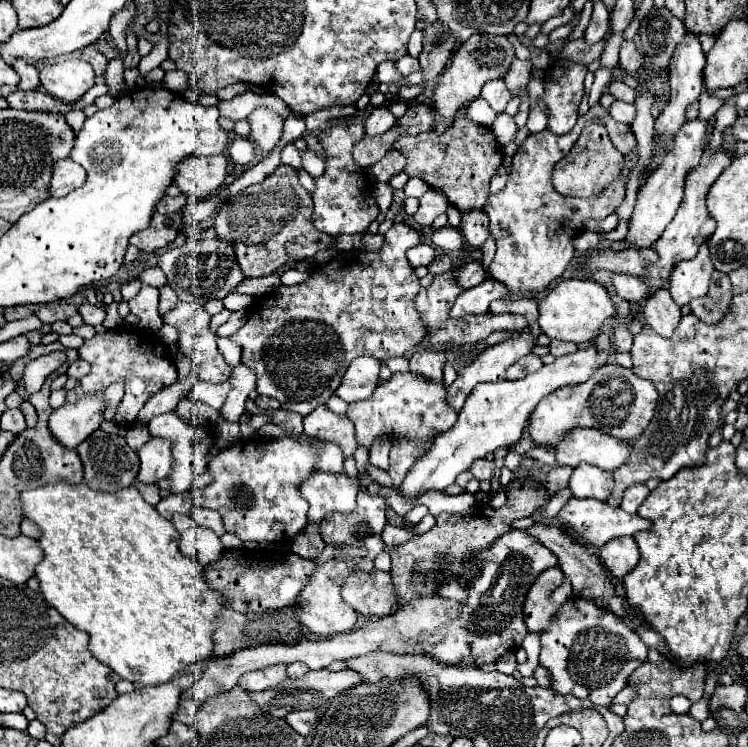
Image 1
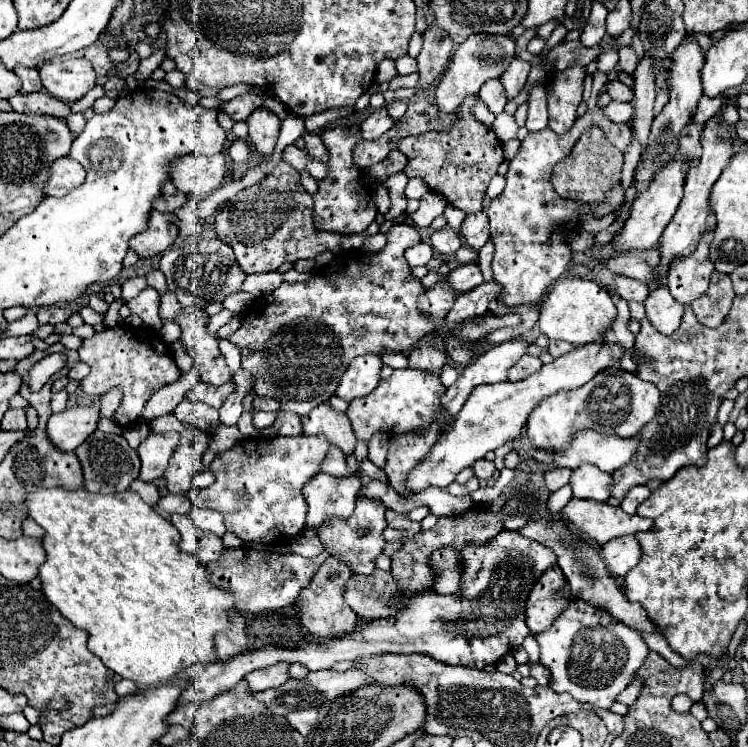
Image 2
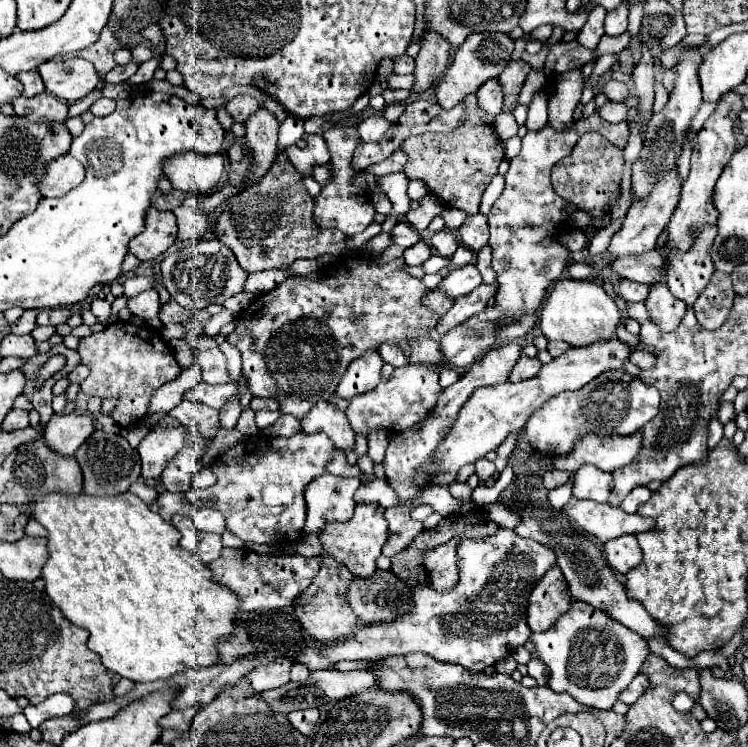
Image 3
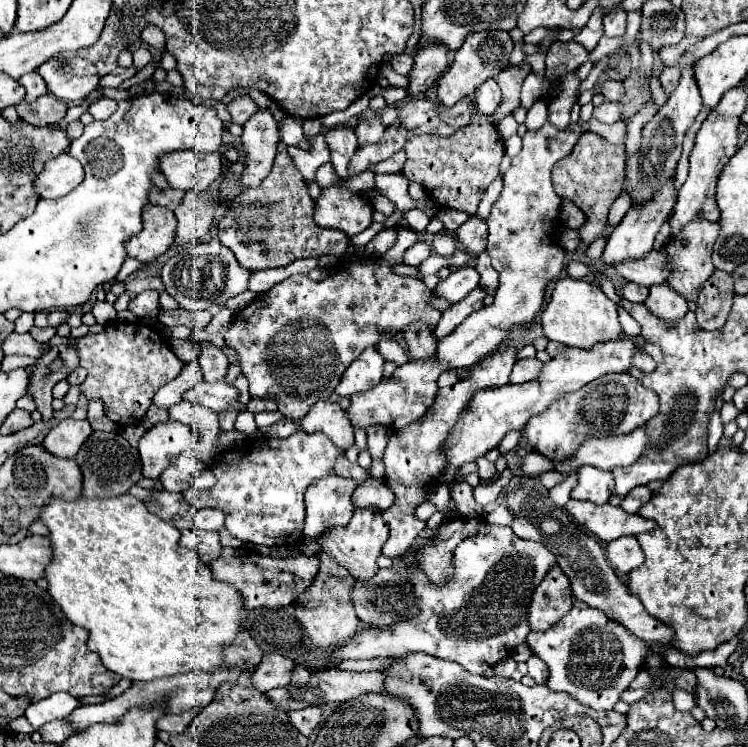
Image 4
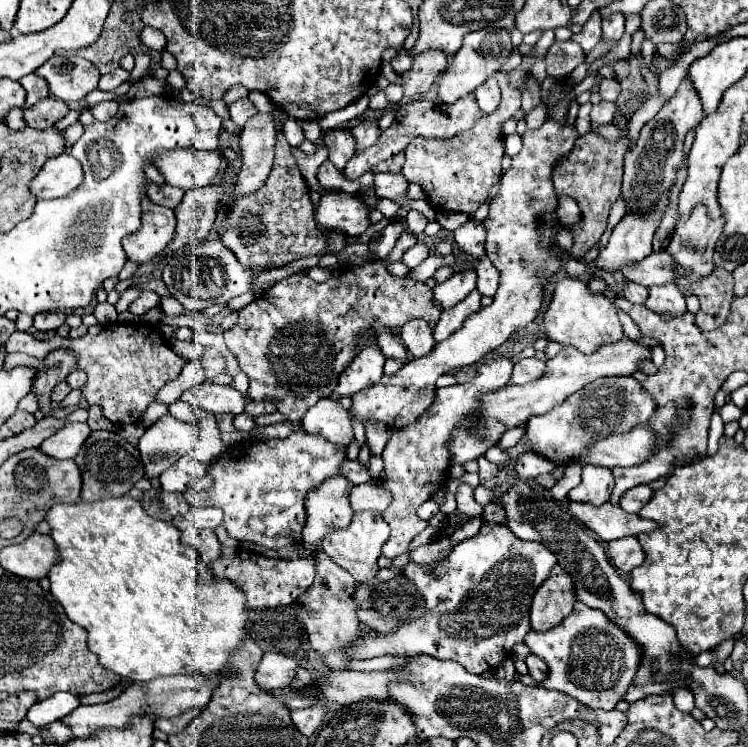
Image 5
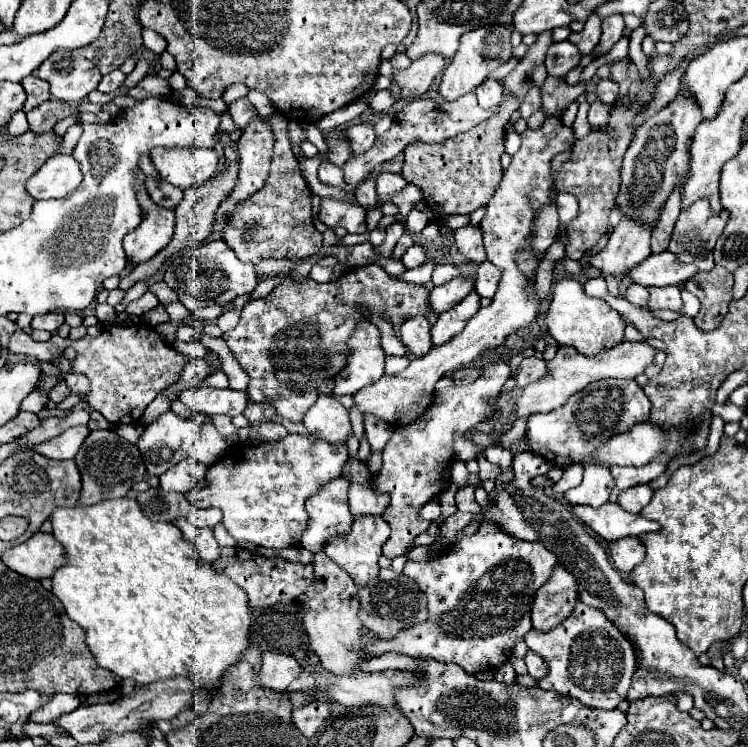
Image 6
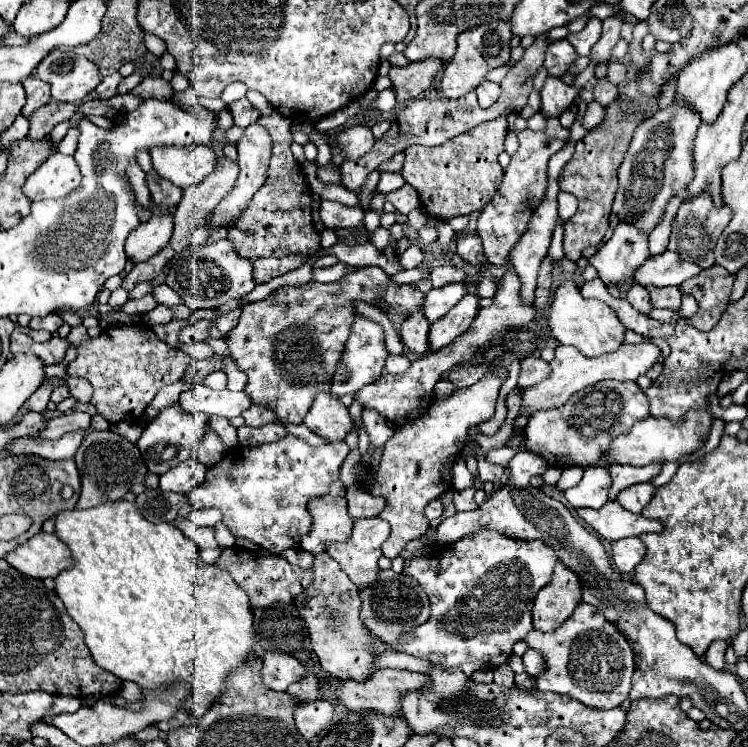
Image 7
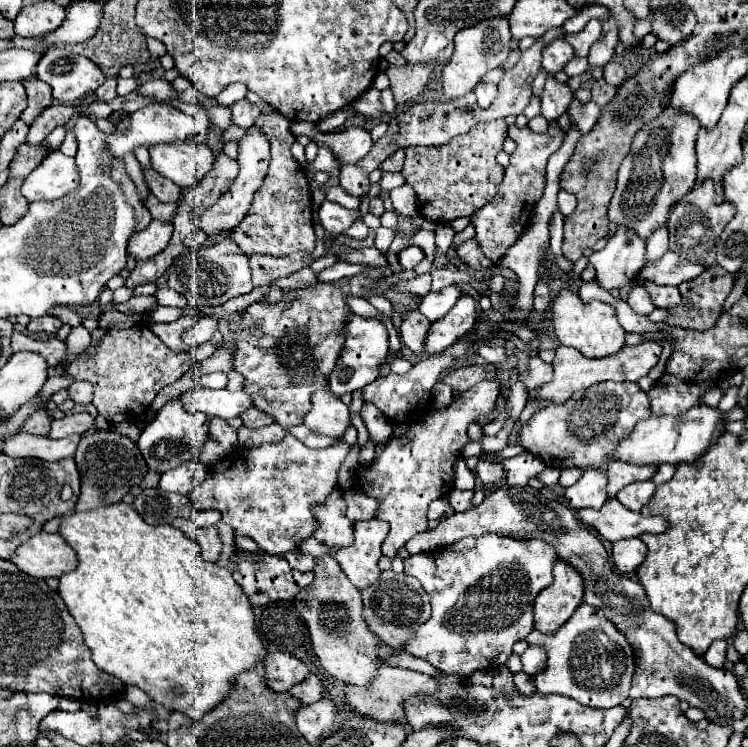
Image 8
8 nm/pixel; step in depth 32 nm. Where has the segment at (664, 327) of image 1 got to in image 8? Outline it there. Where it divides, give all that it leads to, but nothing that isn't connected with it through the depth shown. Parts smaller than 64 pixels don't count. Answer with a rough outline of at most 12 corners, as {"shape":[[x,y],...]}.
{"shape":[[646,284],[656,308],[680,304],[676,286]]}

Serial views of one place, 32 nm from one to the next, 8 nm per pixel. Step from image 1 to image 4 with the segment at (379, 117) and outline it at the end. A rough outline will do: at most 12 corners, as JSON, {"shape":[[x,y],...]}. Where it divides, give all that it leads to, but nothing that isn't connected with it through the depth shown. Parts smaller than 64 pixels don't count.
{"shape":[[382,118],[362,120],[356,126],[360,146],[382,138]]}

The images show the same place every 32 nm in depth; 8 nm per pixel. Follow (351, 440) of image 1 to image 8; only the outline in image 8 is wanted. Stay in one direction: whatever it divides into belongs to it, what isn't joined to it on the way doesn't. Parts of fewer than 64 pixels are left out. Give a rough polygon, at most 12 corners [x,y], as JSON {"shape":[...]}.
{"shape":[[316,392],[304,424],[342,440],[352,426],[348,406],[332,392]]}

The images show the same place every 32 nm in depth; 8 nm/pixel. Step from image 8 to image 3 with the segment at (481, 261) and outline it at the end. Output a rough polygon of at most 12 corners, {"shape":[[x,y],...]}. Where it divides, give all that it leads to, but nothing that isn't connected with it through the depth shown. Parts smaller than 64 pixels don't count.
{"shape":[[484,214],[468,216],[458,236],[470,250],[488,244]]}

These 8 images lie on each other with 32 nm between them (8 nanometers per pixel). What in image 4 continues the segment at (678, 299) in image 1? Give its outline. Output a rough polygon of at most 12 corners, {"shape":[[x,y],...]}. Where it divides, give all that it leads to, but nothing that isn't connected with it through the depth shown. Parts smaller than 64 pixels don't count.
{"shape":[[696,220],[666,246],[668,284],[694,302],[712,276],[718,222]]}

